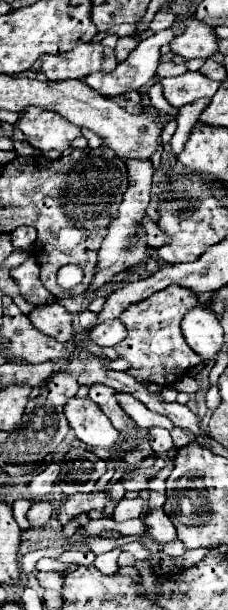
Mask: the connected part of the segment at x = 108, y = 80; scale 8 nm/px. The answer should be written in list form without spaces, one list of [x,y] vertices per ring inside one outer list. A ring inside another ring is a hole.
[[[180,20],[172,28],[156,32],[154,36],[142,40],[136,50],[132,50],[130,56],[116,66],[112,74],[90,74],[90,78],[86,78],[86,84],[106,98],[124,96],[130,90],[138,90],[152,76],[156,76],[156,66],[160,58],[158,50],[164,44],[170,44],[172,38],[180,36],[184,28],[184,22]]]

